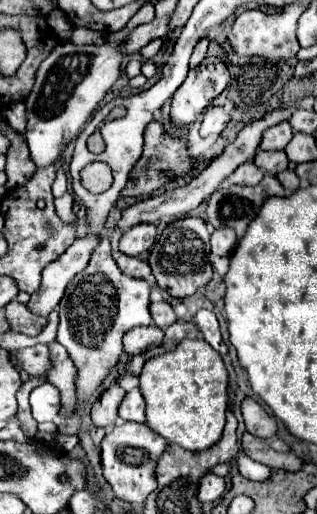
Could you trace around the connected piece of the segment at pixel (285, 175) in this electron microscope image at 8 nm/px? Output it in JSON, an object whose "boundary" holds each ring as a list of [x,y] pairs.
{"boundary":[[[284,170],[284,172],[280,172],[278,176],[276,176],[278,180],[280,180],[280,184],[284,186],[284,188],[290,188],[290,190],[296,190],[298,188],[298,176],[292,172],[292,170]]]}

